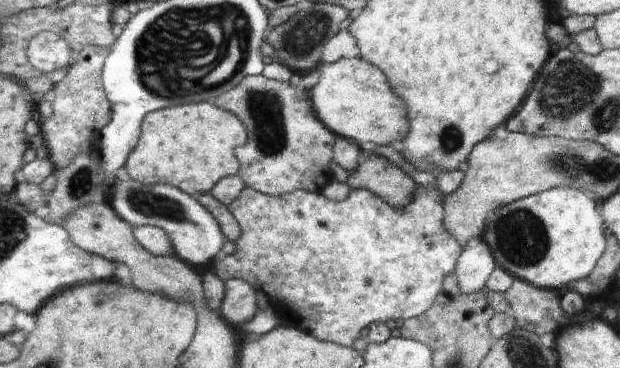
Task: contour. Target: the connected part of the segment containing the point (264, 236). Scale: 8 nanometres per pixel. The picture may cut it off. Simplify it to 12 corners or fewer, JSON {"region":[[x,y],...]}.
{"region":[[246,185],[212,271],[351,348],[432,307],[463,248],[439,187]]}

